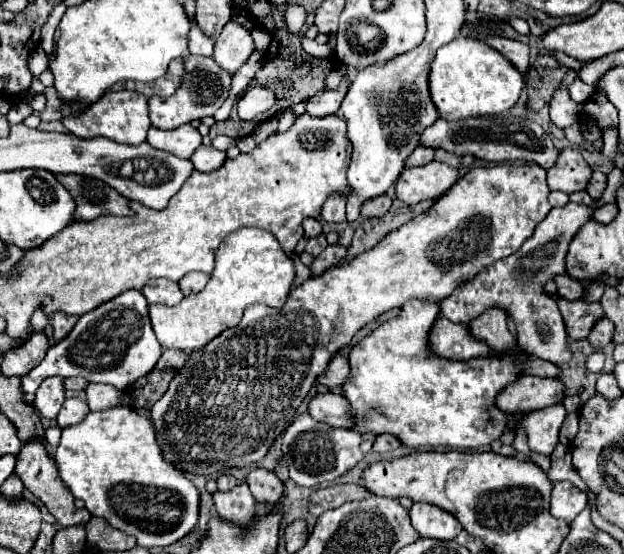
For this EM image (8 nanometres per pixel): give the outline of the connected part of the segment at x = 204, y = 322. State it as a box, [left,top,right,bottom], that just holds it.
[149,227,295,353]

